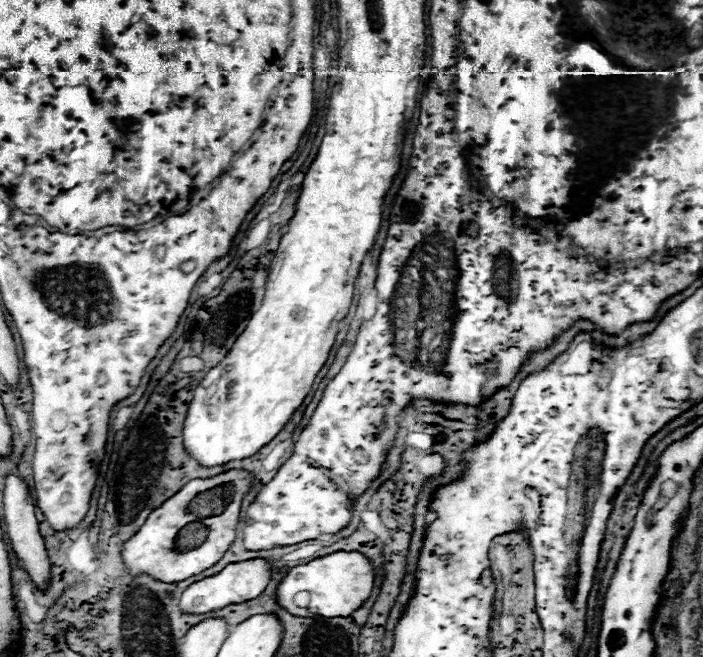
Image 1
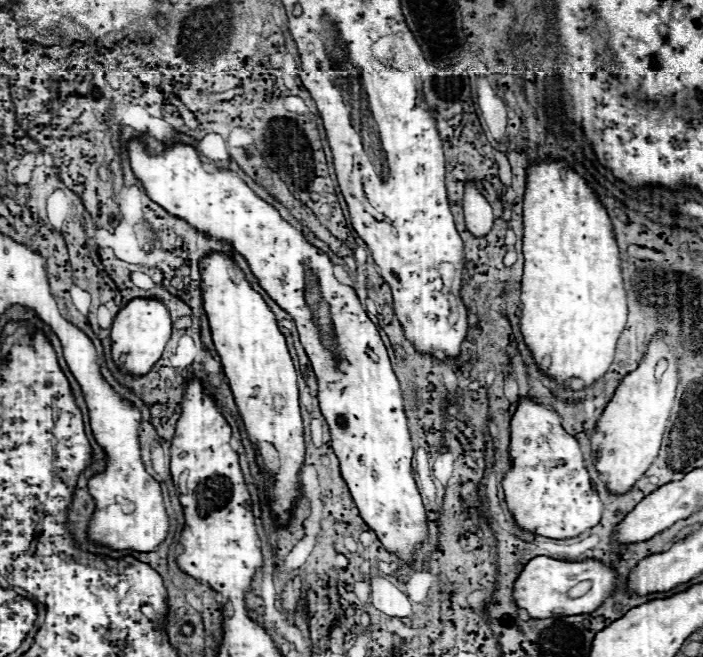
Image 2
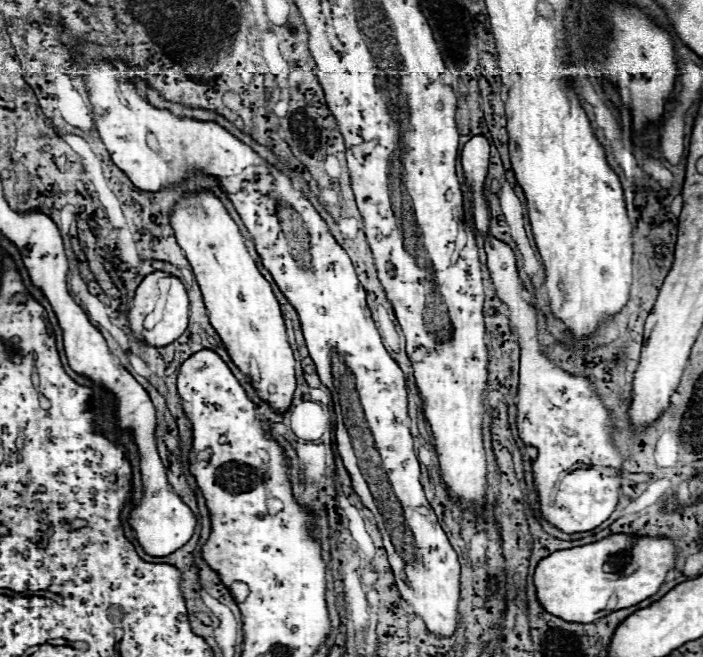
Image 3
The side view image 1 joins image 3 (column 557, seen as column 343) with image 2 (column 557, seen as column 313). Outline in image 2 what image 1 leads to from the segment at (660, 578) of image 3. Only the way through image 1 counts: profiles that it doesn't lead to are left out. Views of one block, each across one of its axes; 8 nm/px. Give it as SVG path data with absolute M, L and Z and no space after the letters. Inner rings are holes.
M536 556L524 566L520 576L516 578L514 588L512 588L512 600L514 600L516 608L526 610L526 614L530 618L536 618L536 620L544 620L550 616L562 618L562 616L578 616L578 614L596 610L610 594L614 594L616 588L618 588L616 572L602 562L596 562L596 560L562 562L562 560L554 560L548 556ZM586 580L590 582L590 590L576 600L568 600L566 592Z

